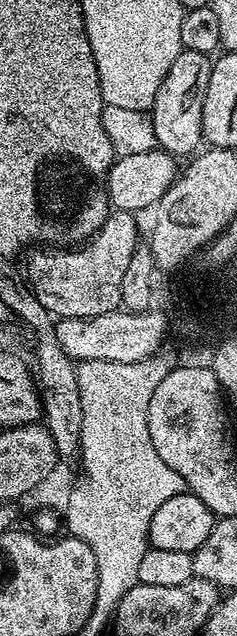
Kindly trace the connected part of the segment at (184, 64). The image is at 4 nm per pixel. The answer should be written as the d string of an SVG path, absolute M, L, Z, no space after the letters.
M184 49L179 57L175 57L175 61L171 61L171 69L167 70L167 75L159 85L151 108L156 146L160 150L182 157L192 156L202 146L205 134L203 105L207 97L207 85L211 82L212 68L213 59L210 56Z

